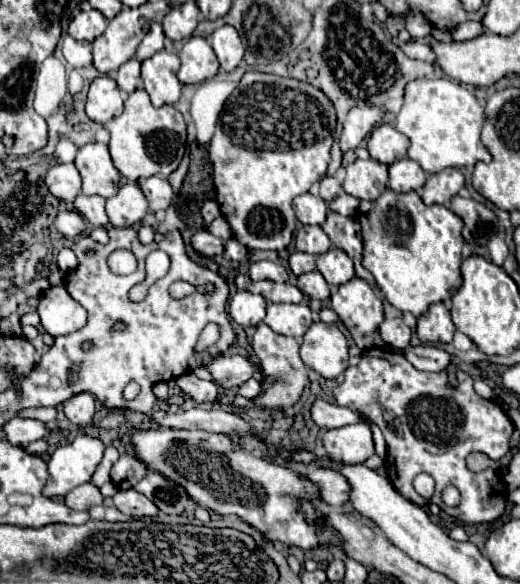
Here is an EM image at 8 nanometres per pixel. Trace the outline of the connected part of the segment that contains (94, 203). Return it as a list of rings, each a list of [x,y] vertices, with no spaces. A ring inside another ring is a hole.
[[[77,195],[75,197],[75,209],[93,225],[93,227],[105,227],[109,223],[105,213],[105,199],[99,195]]]

